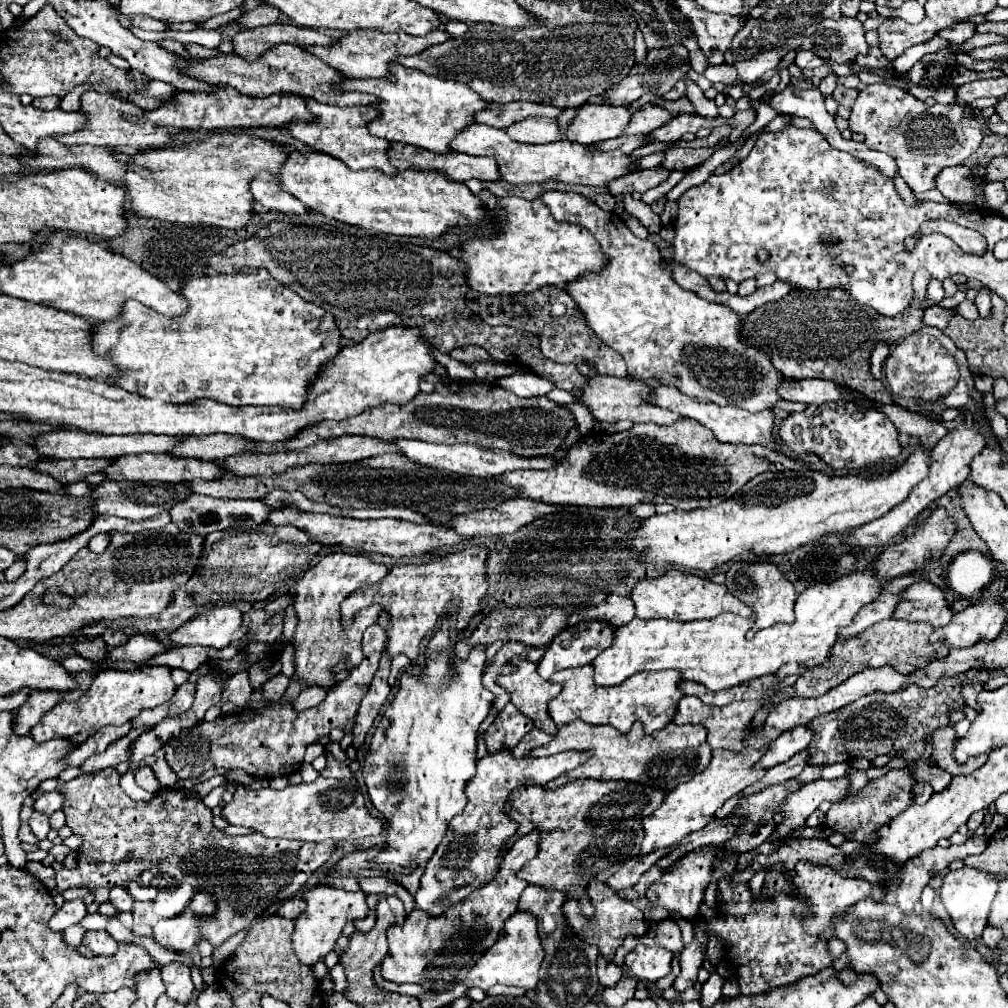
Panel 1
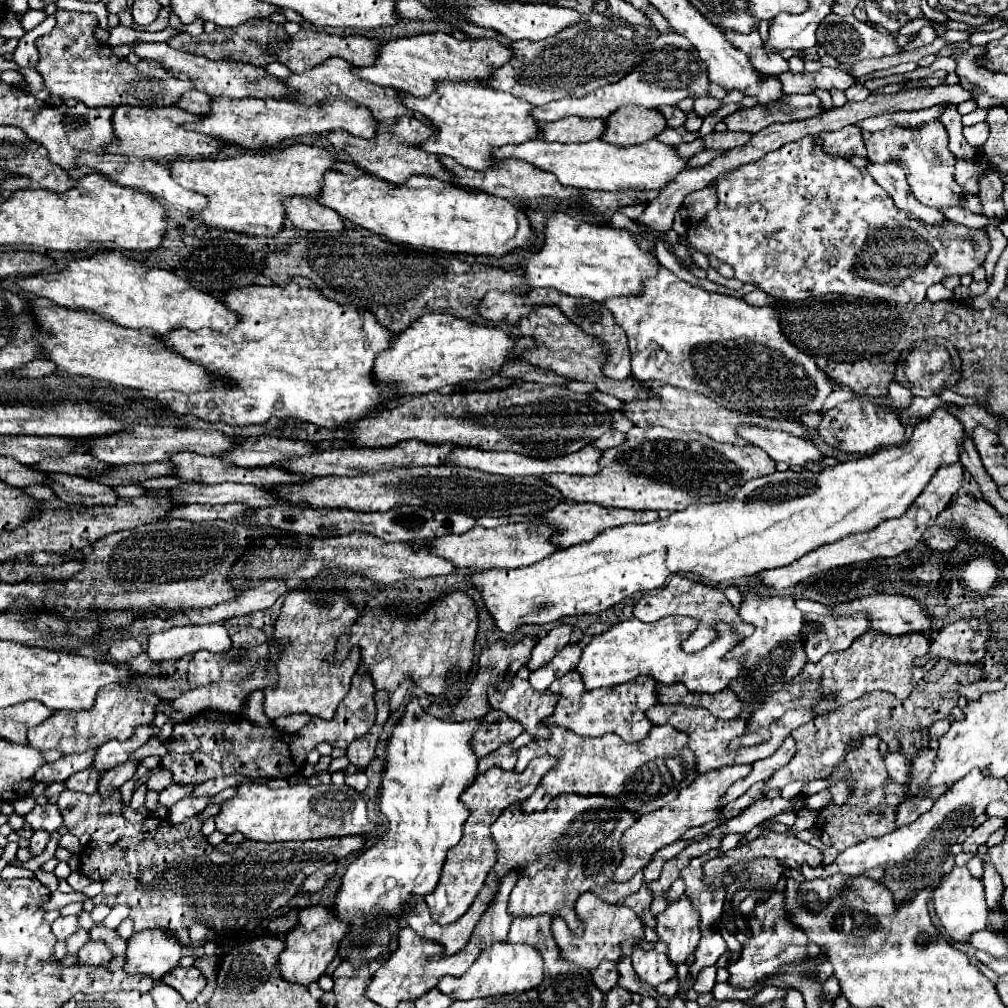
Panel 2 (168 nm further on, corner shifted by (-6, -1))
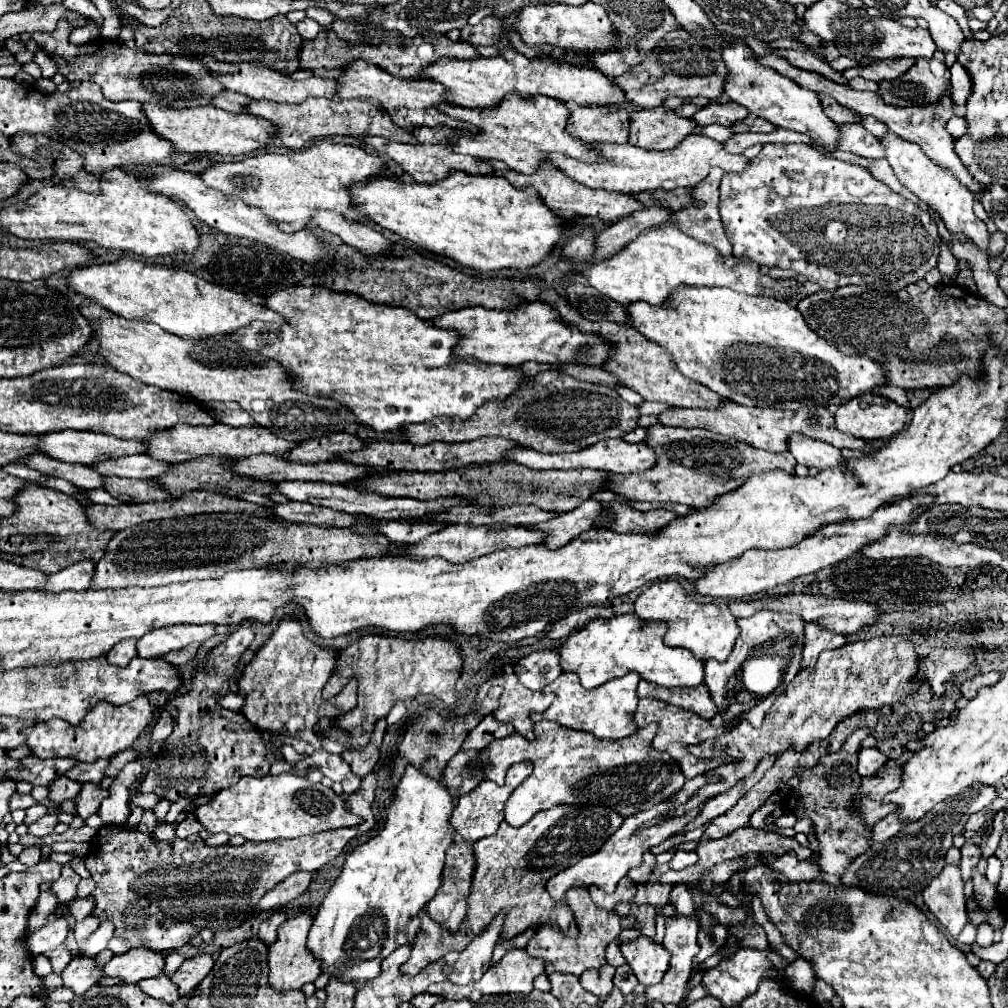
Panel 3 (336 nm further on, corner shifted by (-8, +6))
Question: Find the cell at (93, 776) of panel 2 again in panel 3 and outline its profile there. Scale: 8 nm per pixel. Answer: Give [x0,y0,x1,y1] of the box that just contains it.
[49,776,81,804]

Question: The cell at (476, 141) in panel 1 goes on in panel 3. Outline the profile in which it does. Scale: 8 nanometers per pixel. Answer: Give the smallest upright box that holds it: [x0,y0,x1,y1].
[551,134,751,194]

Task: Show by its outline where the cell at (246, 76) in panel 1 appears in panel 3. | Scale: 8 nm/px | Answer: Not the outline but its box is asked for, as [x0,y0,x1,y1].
[339,60,445,130]

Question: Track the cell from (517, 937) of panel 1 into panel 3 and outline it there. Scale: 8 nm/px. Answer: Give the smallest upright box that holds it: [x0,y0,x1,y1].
[427,948,545,1002]

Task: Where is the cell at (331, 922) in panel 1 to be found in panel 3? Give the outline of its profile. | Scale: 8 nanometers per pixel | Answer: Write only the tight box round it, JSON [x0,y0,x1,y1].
[267,914,321,992]

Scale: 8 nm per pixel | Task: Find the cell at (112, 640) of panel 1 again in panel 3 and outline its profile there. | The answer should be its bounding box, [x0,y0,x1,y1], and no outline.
[105,642,137,664]

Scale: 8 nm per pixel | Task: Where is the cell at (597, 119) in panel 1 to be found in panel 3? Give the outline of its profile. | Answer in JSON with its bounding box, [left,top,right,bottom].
[629,106,697,150]

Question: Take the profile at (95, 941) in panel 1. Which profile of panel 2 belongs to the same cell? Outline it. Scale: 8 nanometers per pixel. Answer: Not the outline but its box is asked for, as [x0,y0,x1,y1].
[79,945,111,965]

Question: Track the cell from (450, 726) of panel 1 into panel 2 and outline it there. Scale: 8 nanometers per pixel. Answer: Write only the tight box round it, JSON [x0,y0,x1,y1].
[335,697,481,967]

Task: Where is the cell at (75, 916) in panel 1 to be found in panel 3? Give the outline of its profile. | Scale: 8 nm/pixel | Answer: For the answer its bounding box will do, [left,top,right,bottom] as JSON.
[27,916,69,954]

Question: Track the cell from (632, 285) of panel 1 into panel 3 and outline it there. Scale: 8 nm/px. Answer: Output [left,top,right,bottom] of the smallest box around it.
[627,288,887,410]

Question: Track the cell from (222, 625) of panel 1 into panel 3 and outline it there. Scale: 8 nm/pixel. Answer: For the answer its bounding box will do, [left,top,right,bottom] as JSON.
[137,626,215,658]

